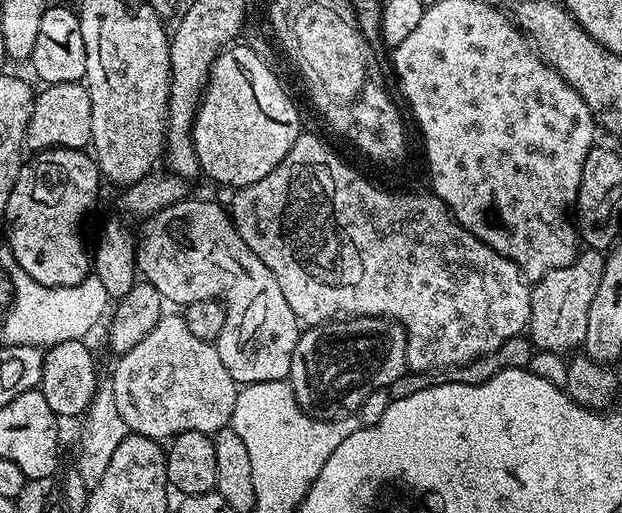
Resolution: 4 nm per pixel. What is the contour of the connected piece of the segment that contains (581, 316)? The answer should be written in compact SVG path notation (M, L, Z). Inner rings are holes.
M589 248L583 249L583 254L579 253L575 257L573 262L570 262L564 268L556 268L552 272L543 274L541 278L537 279L533 283L532 289L530 291L530 324L528 327L528 337L531 342L534 343L538 350L547 350L548 352L556 352L563 356L569 355L571 352L569 350L579 349L582 346L582 341L584 340L584 332L588 332L588 307L592 305L592 299L596 296L596 288L600 284L600 276L604 276L604 264L606 263L606 254L601 250L592 250Z

